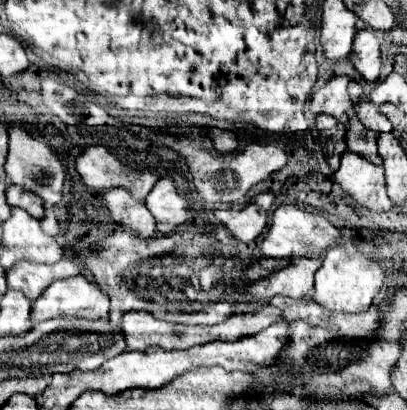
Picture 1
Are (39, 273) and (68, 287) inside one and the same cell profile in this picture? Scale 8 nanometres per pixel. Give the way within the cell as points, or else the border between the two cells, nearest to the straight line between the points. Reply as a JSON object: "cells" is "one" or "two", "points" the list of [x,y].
{"cells":"two","points":[[32,301],[40,298],[53,282],[82,273]]}

